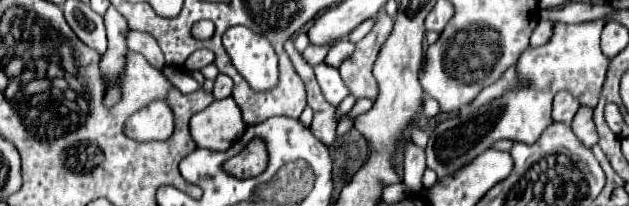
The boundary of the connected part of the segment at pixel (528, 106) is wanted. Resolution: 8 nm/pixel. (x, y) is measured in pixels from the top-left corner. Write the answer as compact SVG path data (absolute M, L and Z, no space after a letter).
M604 20L584 22L584 24L564 24L554 22L552 38L540 48L528 48L516 68L522 80L528 80L526 90L508 92L498 100L482 106L472 120L450 118L440 122L432 132L428 146L426 146L426 162L440 178L456 174L462 166L470 164L478 154L492 148L494 142L508 138L508 140L522 140L524 144L534 144L540 134L554 122L550 122L550 106L556 92L566 90L570 92L580 106L594 108L600 100L600 92L608 72L608 58L598 50L600 32L604 28Z

